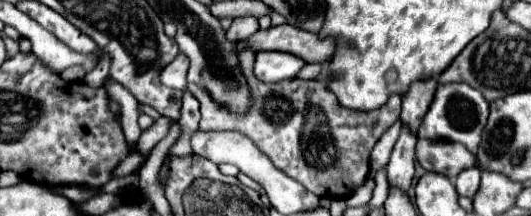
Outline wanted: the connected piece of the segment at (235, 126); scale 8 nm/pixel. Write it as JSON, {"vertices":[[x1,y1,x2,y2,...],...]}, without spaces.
{"vertices":[[242,51,238,57,238,67,252,91,252,101,246,113,230,111,226,105,214,101,210,93,196,83,188,83,186,87,202,105,202,131,228,129,250,135,250,139,258,143,260,151,264,151,278,169,282,169,286,175,296,179,300,185,304,185,310,193,318,197,326,195,330,199,346,199,358,187,362,187,370,173,370,151,380,139,380,135,398,121,402,97,392,95,388,103,382,105,378,111,350,111,344,109,338,99,328,91,328,81,314,79,262,83,252,75,254,51]]}

